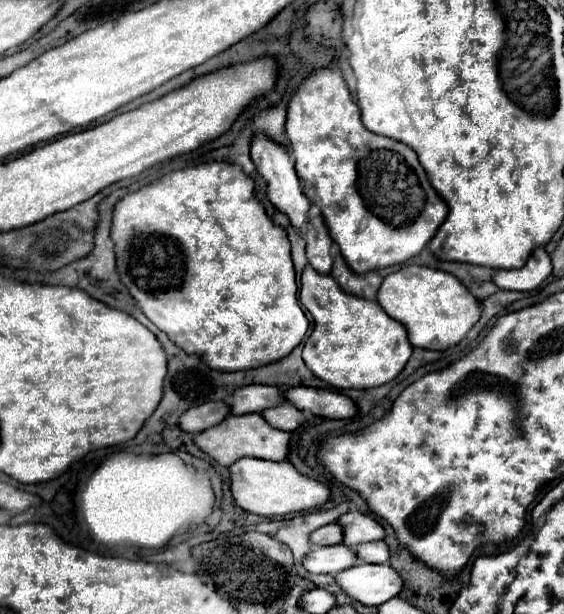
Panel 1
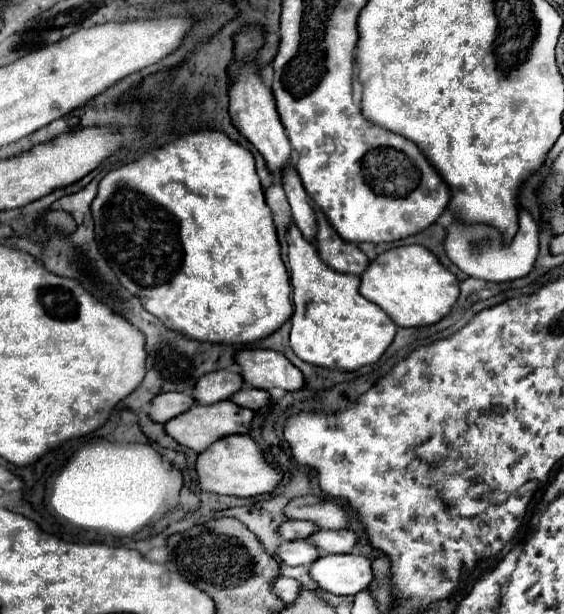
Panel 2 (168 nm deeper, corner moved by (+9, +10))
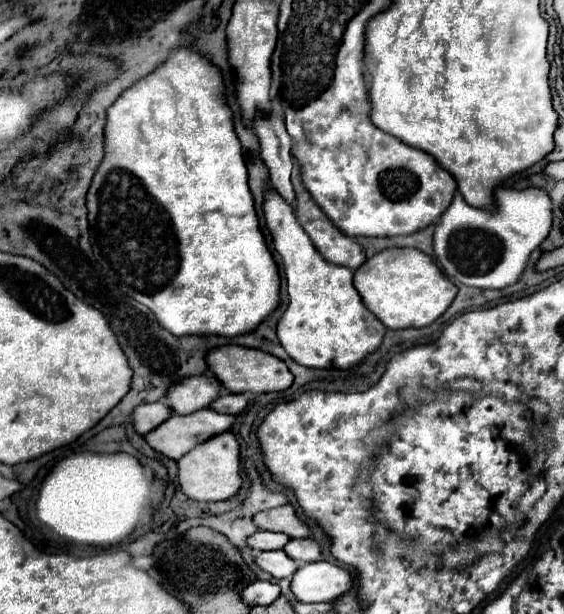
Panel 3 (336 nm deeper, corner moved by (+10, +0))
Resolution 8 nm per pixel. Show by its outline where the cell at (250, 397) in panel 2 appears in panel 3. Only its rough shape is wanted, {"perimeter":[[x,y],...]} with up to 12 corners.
{"perimeter":[[224,393],[210,405],[214,411],[240,415],[248,407],[244,395]]}

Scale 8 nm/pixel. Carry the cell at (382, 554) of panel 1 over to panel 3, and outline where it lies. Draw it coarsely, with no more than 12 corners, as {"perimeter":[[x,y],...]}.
{"perimeter":[[290,539],[284,551],[298,563],[322,559],[314,539]]}

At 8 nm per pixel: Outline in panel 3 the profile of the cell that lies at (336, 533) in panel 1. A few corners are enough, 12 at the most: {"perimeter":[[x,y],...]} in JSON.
{"perimeter":[[256,531],[248,543],[256,551],[282,549],[290,541],[284,533]]}

